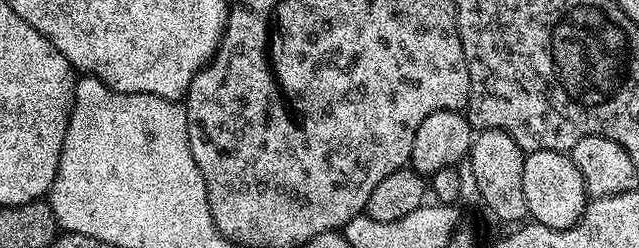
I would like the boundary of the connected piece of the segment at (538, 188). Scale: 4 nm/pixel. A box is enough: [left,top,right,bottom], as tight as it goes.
[523,150,587,228]

